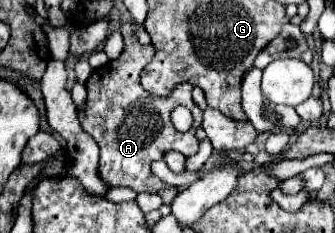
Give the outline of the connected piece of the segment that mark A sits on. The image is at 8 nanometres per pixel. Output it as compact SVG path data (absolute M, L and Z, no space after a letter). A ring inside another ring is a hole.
M132 23L122 25L124 35L124 51L116 61L108 61L106 65L94 69L90 79L86 81L88 99L86 109L78 111L80 125L84 131L88 131L94 141L100 147L100 179L110 187L130 187L136 193L156 193L162 197L164 205L170 205L174 195L178 193L178 187L166 185L156 175L152 175L150 165L152 161L158 161L164 157L166 151L180 151L186 157L192 157L198 153L198 139L196 139L196 127L202 123L202 111L192 101L192 85L182 83L172 91L168 99L156 99L152 95L144 95L144 89L140 87L140 71L152 61L154 47L144 47L138 43L136 33L132 31ZM184 105L192 111L194 125L190 131L180 133L172 125L170 113L174 107Z

